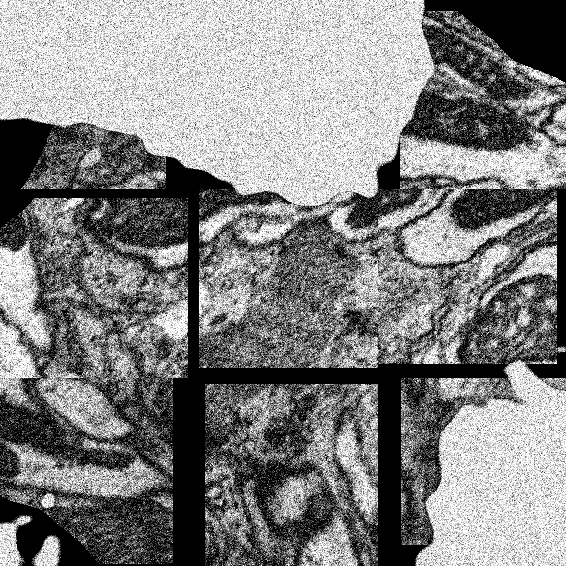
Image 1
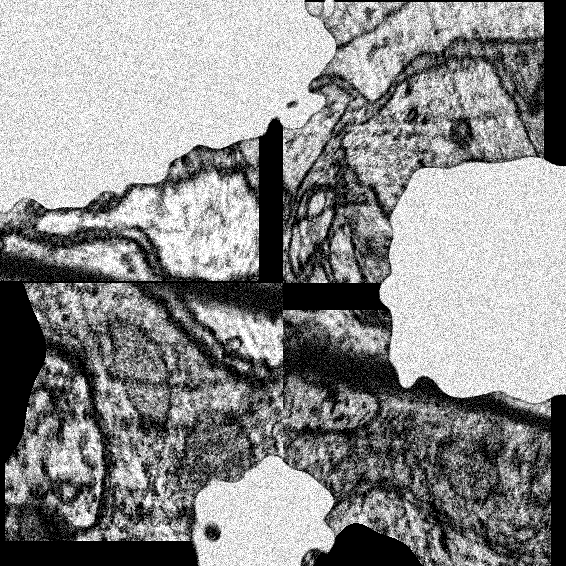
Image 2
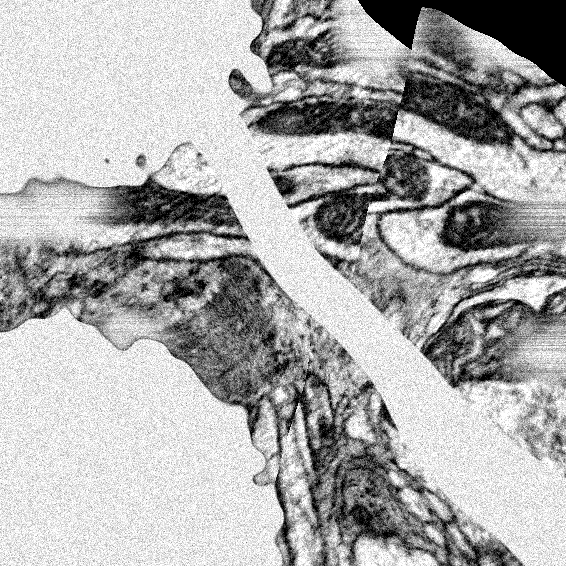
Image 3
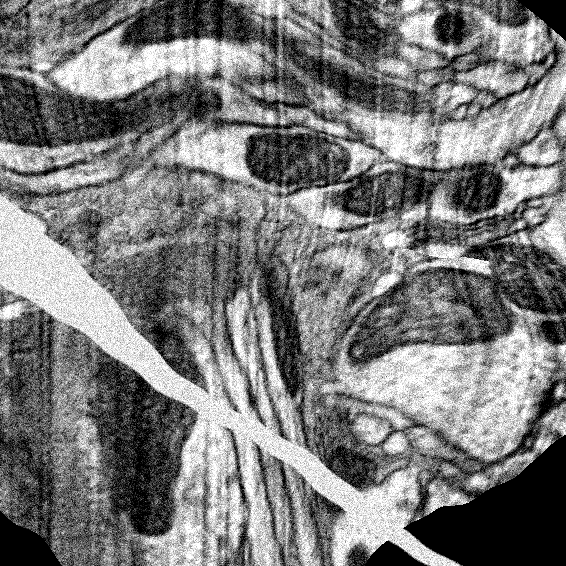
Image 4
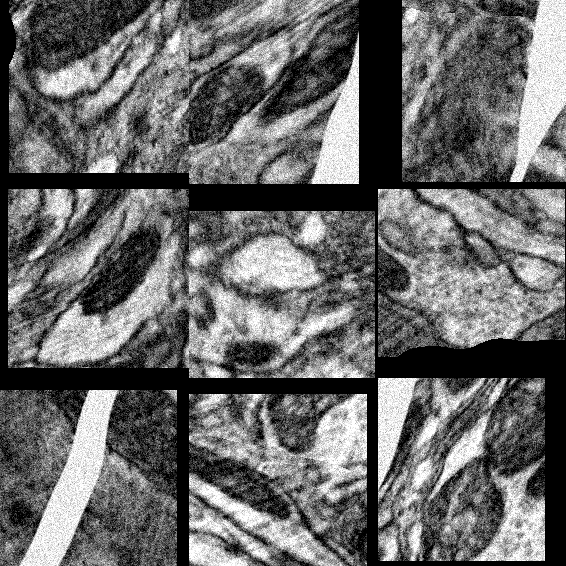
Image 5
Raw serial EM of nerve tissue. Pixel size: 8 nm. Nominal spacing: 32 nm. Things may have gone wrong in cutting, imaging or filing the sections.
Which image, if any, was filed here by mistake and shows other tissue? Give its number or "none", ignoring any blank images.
2

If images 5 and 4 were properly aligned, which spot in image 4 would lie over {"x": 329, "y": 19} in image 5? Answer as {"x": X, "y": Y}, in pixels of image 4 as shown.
{"x": 394, "y": 169}

